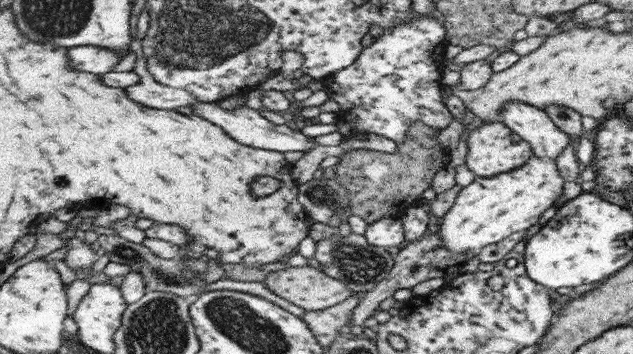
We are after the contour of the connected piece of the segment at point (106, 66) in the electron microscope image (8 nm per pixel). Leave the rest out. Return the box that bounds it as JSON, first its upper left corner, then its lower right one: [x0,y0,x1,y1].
[70,45,122,74]

